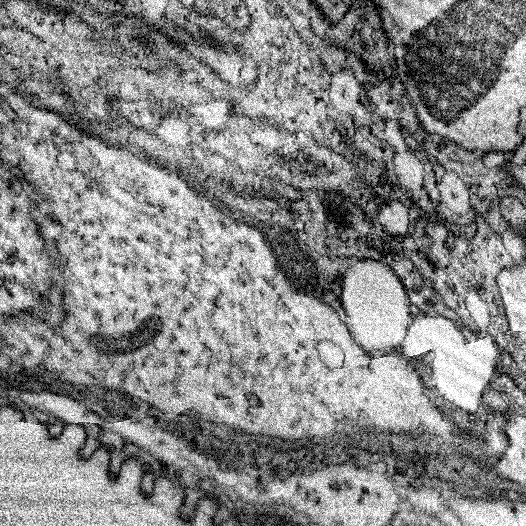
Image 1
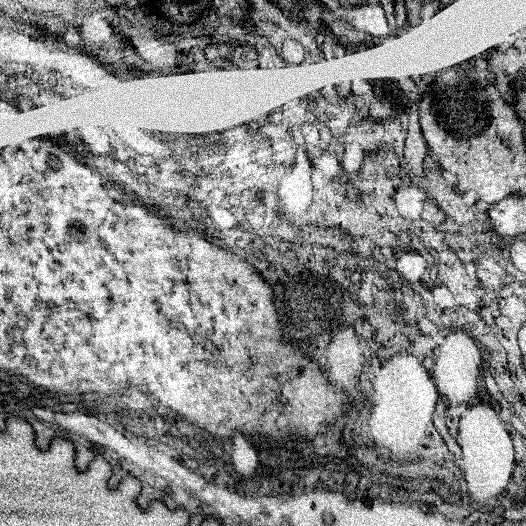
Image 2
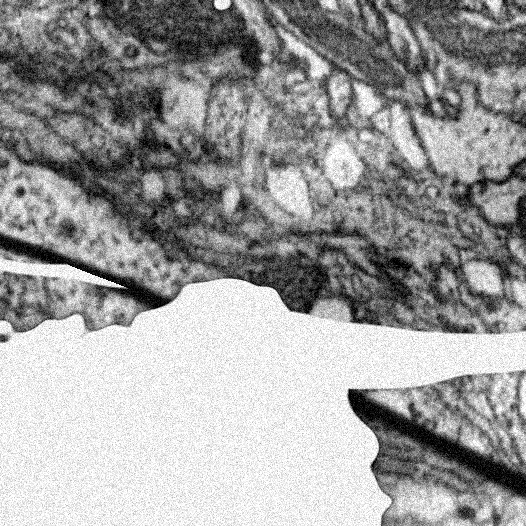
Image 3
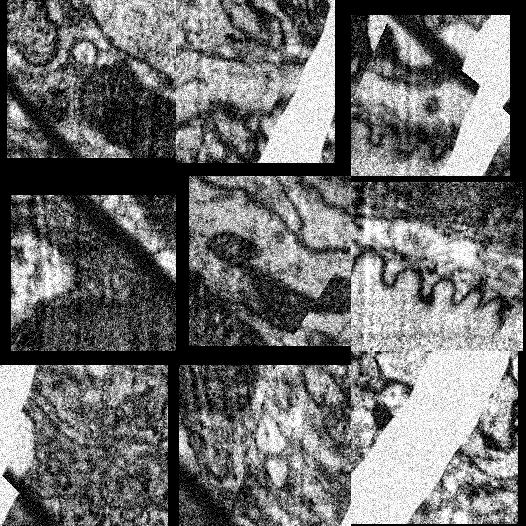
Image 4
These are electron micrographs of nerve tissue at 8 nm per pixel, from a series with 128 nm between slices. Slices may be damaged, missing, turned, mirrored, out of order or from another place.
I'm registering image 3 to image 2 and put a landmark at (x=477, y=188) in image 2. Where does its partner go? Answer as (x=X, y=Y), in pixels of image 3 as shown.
(x=468, y=156)

